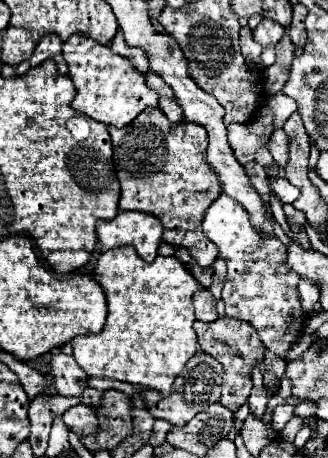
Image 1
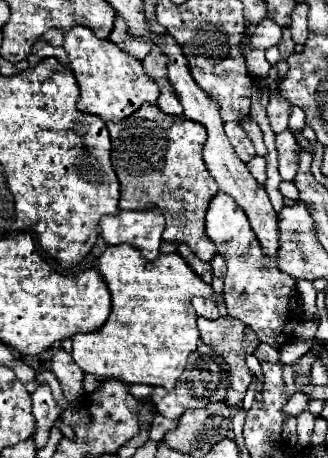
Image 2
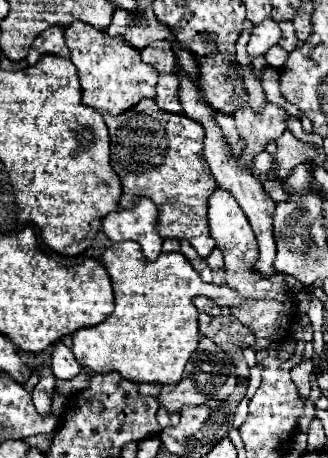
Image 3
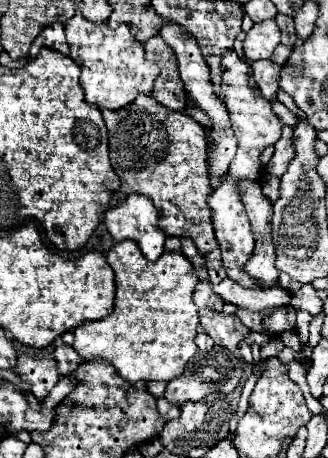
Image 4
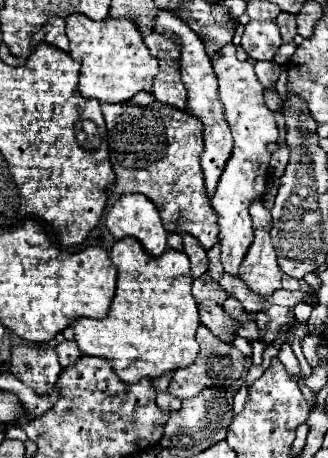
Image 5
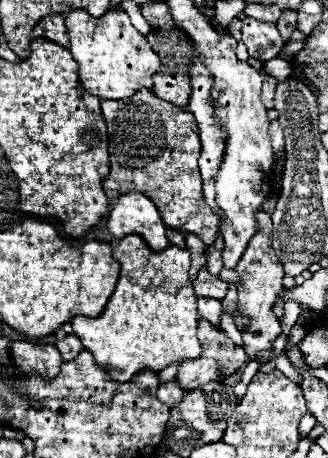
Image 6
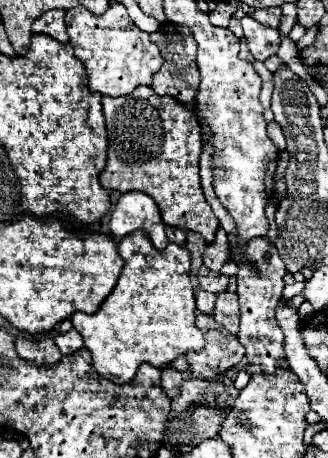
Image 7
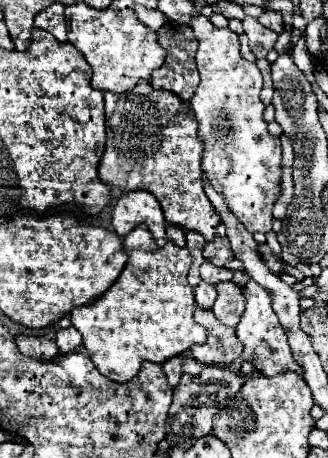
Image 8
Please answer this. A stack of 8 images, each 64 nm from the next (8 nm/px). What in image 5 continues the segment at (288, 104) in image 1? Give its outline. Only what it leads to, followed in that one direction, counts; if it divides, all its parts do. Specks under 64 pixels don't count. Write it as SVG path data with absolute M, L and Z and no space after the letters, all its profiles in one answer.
M226 44L218 50L218 54L212 58L214 72L218 76L218 92L220 100L226 108L226 120L232 128L234 136L234 152L226 164L226 170L218 182L218 188L214 196L210 198L210 204L218 216L220 226L220 246L222 246L222 264L224 272L238 276L238 266L242 264L244 256L248 254L248 248L254 240L252 232L252 218L248 216L250 202L258 196L264 196L266 186L256 186L256 178L268 176L268 164L270 164L270 152L266 150L270 142L278 140L278 126L274 120L274 112L268 110L264 102L264 90L254 74L254 66L248 62L240 62L236 58L236 46Z

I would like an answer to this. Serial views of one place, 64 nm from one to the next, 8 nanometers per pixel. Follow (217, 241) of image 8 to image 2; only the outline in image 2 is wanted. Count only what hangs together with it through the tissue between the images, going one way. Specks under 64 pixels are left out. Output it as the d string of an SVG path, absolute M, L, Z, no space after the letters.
M216 254L210 264L212 264L212 272L214 272L212 290L214 290L216 294L220 294L220 292L222 292L222 284L224 284L224 258L222 258L220 254Z

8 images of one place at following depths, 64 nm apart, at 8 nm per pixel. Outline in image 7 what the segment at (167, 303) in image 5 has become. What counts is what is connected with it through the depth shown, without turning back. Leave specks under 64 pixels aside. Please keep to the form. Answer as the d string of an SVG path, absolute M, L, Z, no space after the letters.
M136 230L120 240L118 254L124 260L124 268L110 296L96 314L76 312L70 322L92 352L96 372L114 384L126 384L144 362L164 368L188 350L200 352L204 336L194 324L196 302L188 280L190 252L186 248L168 244L164 250L156 250L150 238Z

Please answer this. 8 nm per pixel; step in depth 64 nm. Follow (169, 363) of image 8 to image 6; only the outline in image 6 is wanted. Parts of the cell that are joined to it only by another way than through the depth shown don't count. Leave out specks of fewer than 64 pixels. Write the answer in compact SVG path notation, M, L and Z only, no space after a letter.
M168 382L168 384L164 384L164 386L158 388L158 400L164 402L164 404L168 404L170 408L174 408L176 404L180 404L180 398L182 398L182 390L174 382Z

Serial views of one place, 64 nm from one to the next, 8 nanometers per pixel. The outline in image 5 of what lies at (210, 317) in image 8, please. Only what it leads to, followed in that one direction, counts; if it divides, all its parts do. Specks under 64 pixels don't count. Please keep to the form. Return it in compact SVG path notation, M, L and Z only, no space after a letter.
M200 326L198 332L196 332L196 340L200 344L200 358L190 364L188 368L180 368L174 372L174 378L168 386L168 392L180 400L186 400L186 398L192 398L192 396L198 396L204 388L228 388L228 386L234 386L236 380L242 378L242 372L244 372L244 364L246 364L246 358L238 352L238 348L234 348L232 344L226 344L222 340L218 340L216 336L212 336L212 332L206 328L206 326Z

